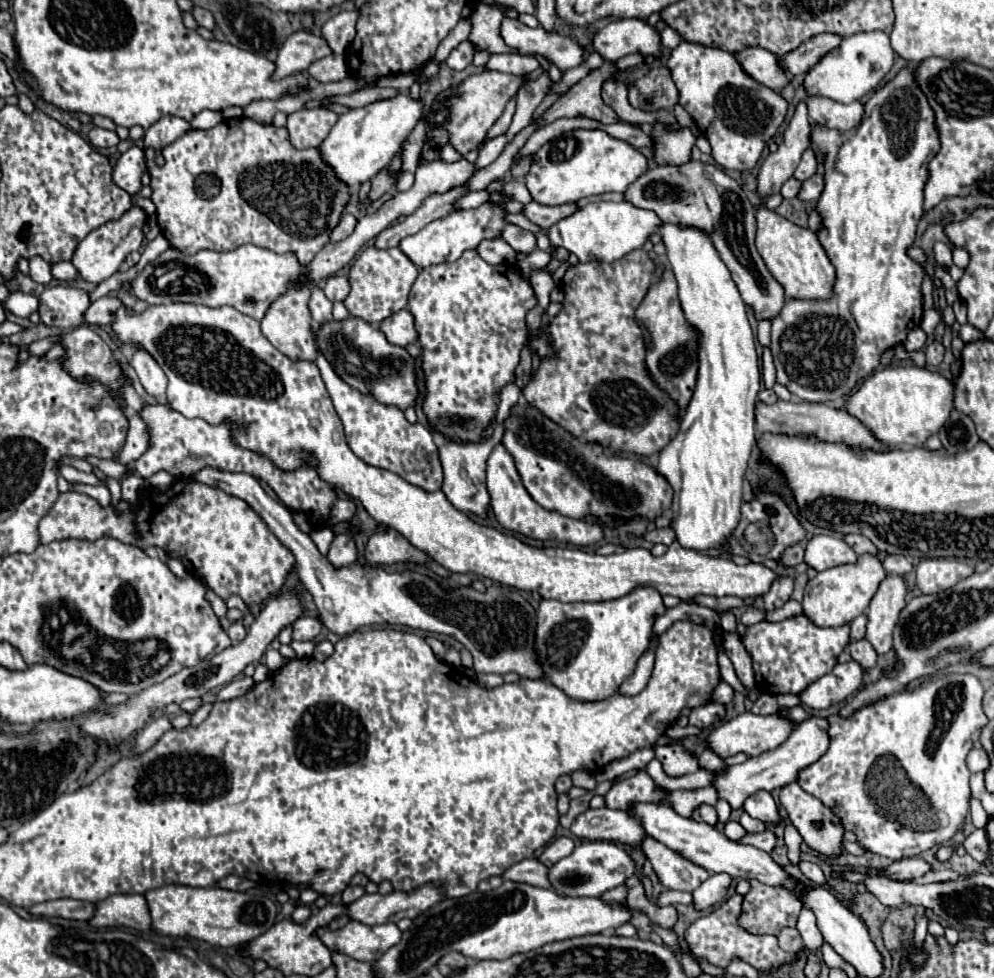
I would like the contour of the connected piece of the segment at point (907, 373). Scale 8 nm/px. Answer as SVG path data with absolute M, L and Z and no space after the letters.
M890 367L876 371L870 375L862 387L848 397L846 411L858 417L880 441L888 443L890 447L922 447L926 439L938 433L944 423L950 419L950 411L954 409L954 381L946 379L938 371L920 369L920 367Z

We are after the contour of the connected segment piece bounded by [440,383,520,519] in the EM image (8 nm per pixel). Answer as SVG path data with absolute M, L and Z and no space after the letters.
M510 383L502 389L500 395L500 407L498 407L498 415L496 415L496 427L494 427L494 435L488 441L482 443L442 443L440 445L440 461L444 467L444 485L442 485L442 493L448 497L448 501L460 509L466 515L476 515L486 519L488 511L490 511L490 493L486 489L486 459L490 455L490 451L494 449L494 445L502 439L504 435L504 421L510 417L510 409L518 403L520 397L520 389L516 387L516 383Z

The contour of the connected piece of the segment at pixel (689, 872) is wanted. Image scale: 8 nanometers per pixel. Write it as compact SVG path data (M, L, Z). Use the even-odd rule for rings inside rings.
M644 837L640 841L640 849L646 853L648 861L652 863L654 871L658 873L660 881L678 891L694 891L702 881L710 877L710 873L696 863L680 857L672 849L668 849L664 843L658 843L652 837Z

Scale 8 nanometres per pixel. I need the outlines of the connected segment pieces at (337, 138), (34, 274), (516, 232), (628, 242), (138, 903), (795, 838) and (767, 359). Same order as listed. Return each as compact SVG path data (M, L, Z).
M398 91L396 97L376 101L372 105L350 109L348 113L338 117L338 123L332 127L330 135L322 141L320 151L326 155L326 163L334 167L338 179L346 179L350 187L358 187L370 177L378 175L386 169L386 163L400 151L402 143L414 131L416 123L422 119L424 101L412 99L410 93Z
M30 259L30 277L36 283L44 283L48 285L52 281L52 271L50 271L50 263L46 263L44 259Z
M506 225L506 227L502 229L502 239L504 239L514 251L524 253L524 255L528 255L528 253L532 251L532 247L536 245L534 233L524 231L524 229L516 227L516 225Z
M598 201L598 203L588 203L576 213L560 219L550 229L546 229L546 233L554 247L564 247L566 251L574 253L580 263L586 261L612 263L616 259L622 259L634 249L642 249L642 245L658 229L660 223L662 221L658 219L658 215L654 215L654 211L638 209L626 201L620 203Z
M110 895L98 903L98 911L90 921L94 927L130 927L154 933L152 917L144 895Z
M779 806L779 811L782 819L787 823L785 825L784 841L788 848L788 858L792 864L798 864L800 862L800 845L803 843L803 839L797 829L790 823L785 809Z
M764 349L764 355L762 355L762 379L764 379L766 389L772 389L772 385L776 383L776 369L772 363L770 349Z

